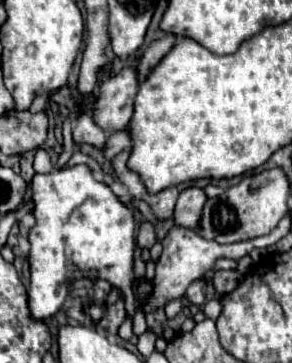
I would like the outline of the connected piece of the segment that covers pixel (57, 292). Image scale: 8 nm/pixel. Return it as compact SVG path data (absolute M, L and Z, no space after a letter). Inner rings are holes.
M69 166L49 174L35 174L31 182L33 190L33 216L35 226L29 230L29 270L31 270L31 284L29 284L29 308L33 318L45 320L53 316L67 298L67 284L73 278L89 276L95 272L97 278L109 280L115 288L121 288L125 296L125 309L127 316L132 320L136 312L135 296L133 294L133 232L135 220L133 210L121 204L109 186L97 182L87 166Z

